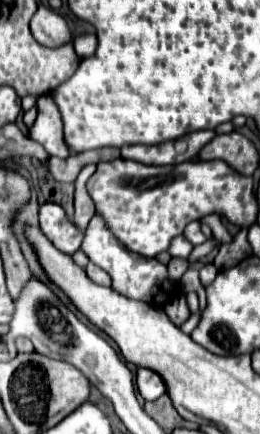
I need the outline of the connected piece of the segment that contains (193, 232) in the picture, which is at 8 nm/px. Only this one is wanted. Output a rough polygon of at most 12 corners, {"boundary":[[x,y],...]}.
{"boundary":[[198,221],[186,225],[184,237],[192,245],[206,241]]}

